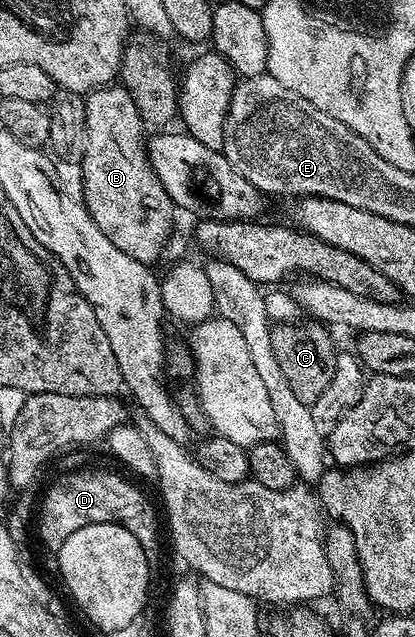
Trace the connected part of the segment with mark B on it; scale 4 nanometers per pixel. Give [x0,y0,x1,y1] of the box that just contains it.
[82,83,176,267]

